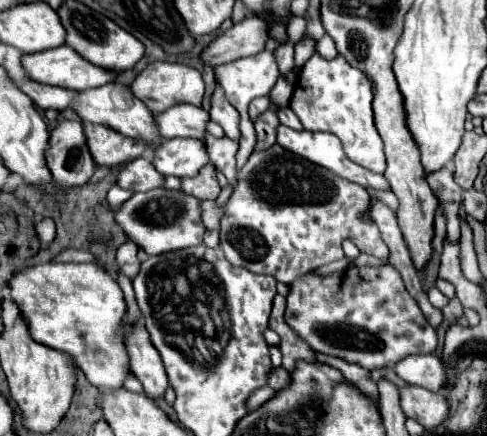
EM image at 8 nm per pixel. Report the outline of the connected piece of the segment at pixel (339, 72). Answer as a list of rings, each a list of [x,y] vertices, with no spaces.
[[[312,55],[302,67],[290,107],[298,115],[304,129],[328,131],[336,135],[342,141],[344,153],[350,161],[374,173],[384,171],[386,159],[382,139],[372,119],[372,83],[362,71],[350,67],[346,59],[336,57],[332,61],[326,61],[320,55]]]

